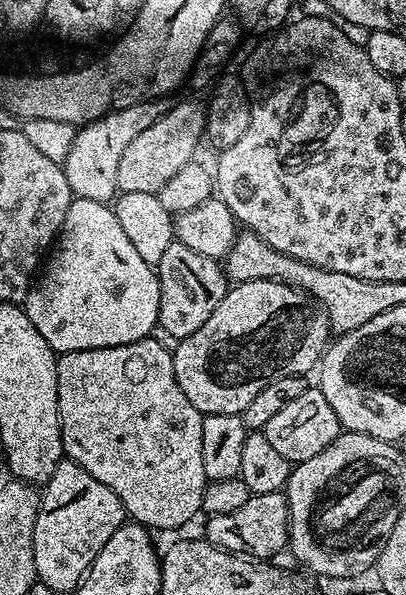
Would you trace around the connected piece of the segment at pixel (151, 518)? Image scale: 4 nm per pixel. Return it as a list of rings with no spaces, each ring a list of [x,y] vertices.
[[[149,338],[122,346],[66,352],[57,359],[56,369],[58,370],[58,414],[60,415],[60,433],[65,457],[73,460],[78,466],[82,466],[82,470],[86,470],[86,474],[98,478],[98,482],[102,482],[102,486],[114,490],[114,494],[118,494],[118,498],[122,502],[125,513],[135,523],[142,524],[149,530],[180,528],[183,524],[190,523],[195,518],[196,512],[198,516],[202,509],[204,487],[209,482],[206,466],[202,466],[202,422],[205,415],[194,410],[190,398],[186,398],[186,394],[182,394],[182,386],[178,386],[178,382],[174,378],[174,362],[170,348],[159,344],[156,338]]]

